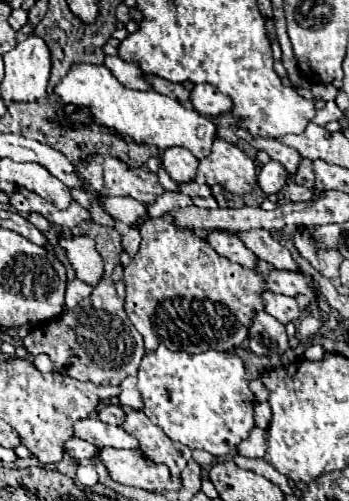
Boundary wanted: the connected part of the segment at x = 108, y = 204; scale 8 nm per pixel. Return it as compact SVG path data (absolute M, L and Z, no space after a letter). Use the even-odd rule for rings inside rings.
M109 196L103 200L103 208L121 224L125 226L133 226L133 222L137 218L143 218L145 220L145 214L147 214L147 208L145 204L133 200L133 198L127 198L127 196Z

